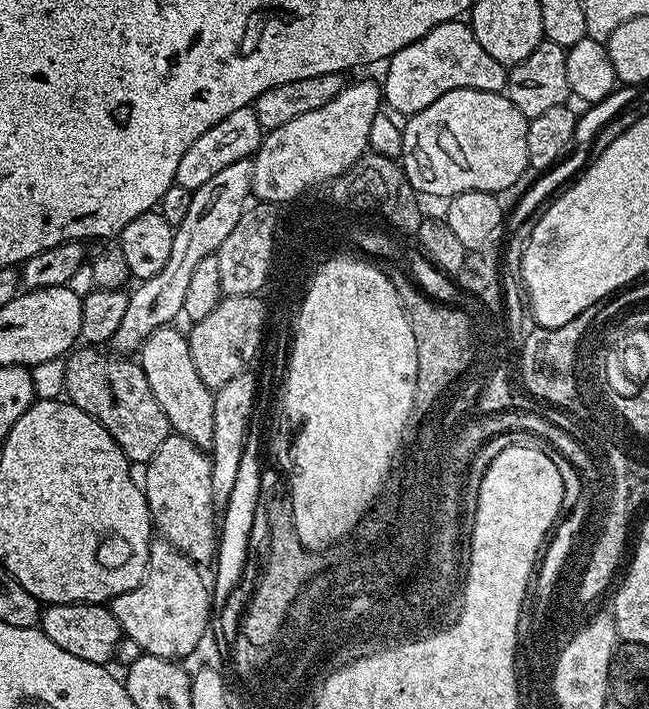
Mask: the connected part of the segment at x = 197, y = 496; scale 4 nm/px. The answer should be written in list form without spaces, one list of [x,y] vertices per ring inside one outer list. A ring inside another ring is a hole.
[[[170,434],[158,454],[143,465],[142,487],[155,531],[168,540],[183,556],[197,566],[211,561],[217,553],[218,508],[210,494],[209,453],[199,448],[190,438]]]

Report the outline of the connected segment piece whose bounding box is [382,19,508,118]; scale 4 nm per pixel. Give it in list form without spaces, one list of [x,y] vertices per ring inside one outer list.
[[[463,19],[434,26],[430,34],[398,50],[385,68],[388,69],[382,79],[383,103],[387,107],[389,104],[393,113],[401,112],[404,118],[426,110],[426,106],[438,102],[442,94],[454,94],[457,90],[503,93],[508,86],[508,68],[482,50],[482,42],[474,38],[471,27]]]

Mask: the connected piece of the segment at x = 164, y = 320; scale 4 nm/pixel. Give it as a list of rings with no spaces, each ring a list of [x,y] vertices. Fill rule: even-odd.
[[[251,159],[239,160],[234,162],[234,166],[226,166],[226,170],[214,174],[214,178],[210,178],[210,182],[206,182],[206,186],[197,188],[192,193],[190,210],[187,212],[185,220],[181,224],[175,225],[174,246],[170,249],[170,258],[167,260],[166,266],[162,266],[162,271],[159,274],[154,274],[154,278],[139,281],[135,285],[137,288],[128,292],[128,305],[126,306],[126,314],[122,318],[122,326],[118,326],[114,338],[110,341],[110,348],[113,353],[139,353],[140,347],[146,342],[146,338],[150,338],[153,330],[171,325],[175,321],[172,319],[183,313],[189,283],[195,268],[198,267],[198,262],[202,262],[202,258],[207,256],[215,256],[216,251],[222,246],[222,242],[226,242],[230,230],[234,230],[234,226],[238,226],[238,218],[242,218],[242,214],[249,207],[251,196]]]

